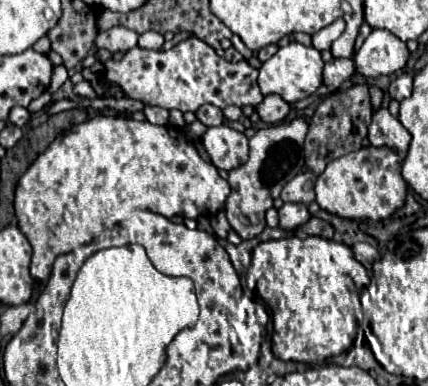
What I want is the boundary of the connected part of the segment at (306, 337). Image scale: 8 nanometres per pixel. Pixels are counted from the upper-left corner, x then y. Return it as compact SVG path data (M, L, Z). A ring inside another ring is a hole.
M289 236L261 242L251 256L246 283L254 290L257 281L257 294L271 310L271 343L277 358L321 366L331 356L339 356L353 346L356 314L363 314L360 292L369 284L369 276L349 246L321 236Z

